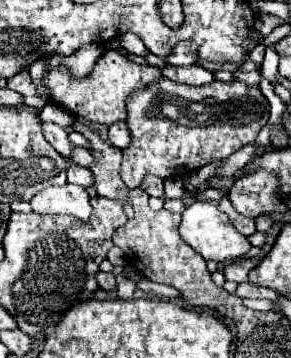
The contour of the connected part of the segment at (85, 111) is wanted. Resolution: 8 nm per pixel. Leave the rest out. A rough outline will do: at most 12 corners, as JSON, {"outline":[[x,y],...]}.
{"outline":[[115,50],[83,80],[45,74],[51,102],[93,124],[127,118],[127,96],[161,78]]}

